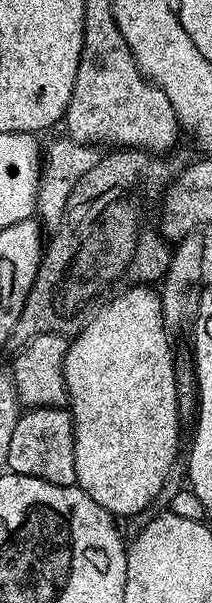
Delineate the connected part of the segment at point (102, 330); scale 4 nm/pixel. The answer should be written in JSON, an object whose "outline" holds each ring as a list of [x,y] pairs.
{"outline":[[[145,284],[142,286],[133,286],[119,294],[104,307],[103,310],[96,313],[94,320],[84,329],[81,334],[75,335],[71,339],[70,345],[68,347],[68,355],[64,361],[64,378],[67,380],[68,384],[68,395],[70,397],[70,409],[72,412],[72,417],[76,419],[76,481],[81,490],[85,490],[90,497],[95,500],[99,506],[108,511],[109,514],[113,516],[121,516],[120,514],[140,514],[160,493],[164,490],[164,485],[168,482],[168,477],[172,474],[172,469],[176,466],[176,457],[180,454],[180,386],[176,383],[176,358],[172,355],[172,342],[168,339],[168,326],[164,323],[164,318],[166,320],[166,309],[163,306],[163,300],[161,295],[157,293],[151,285]]]}

